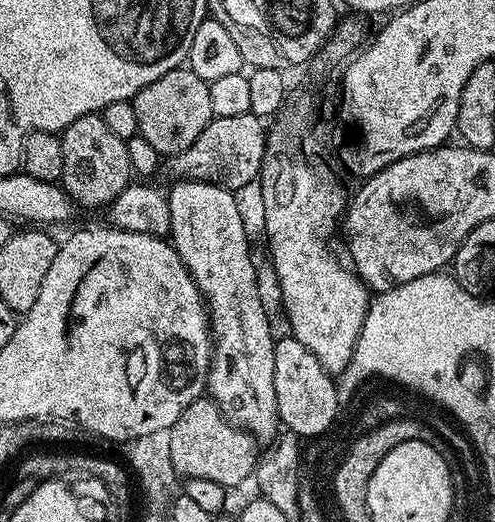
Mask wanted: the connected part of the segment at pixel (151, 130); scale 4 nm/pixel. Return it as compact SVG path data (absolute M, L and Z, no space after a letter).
M182 66L175 70L167 70L155 82L143 86L132 101L135 110L135 119L139 122L138 133L155 146L162 157L172 158L187 150L203 130L214 120L211 110L211 90L209 81L199 78L188 66Z

